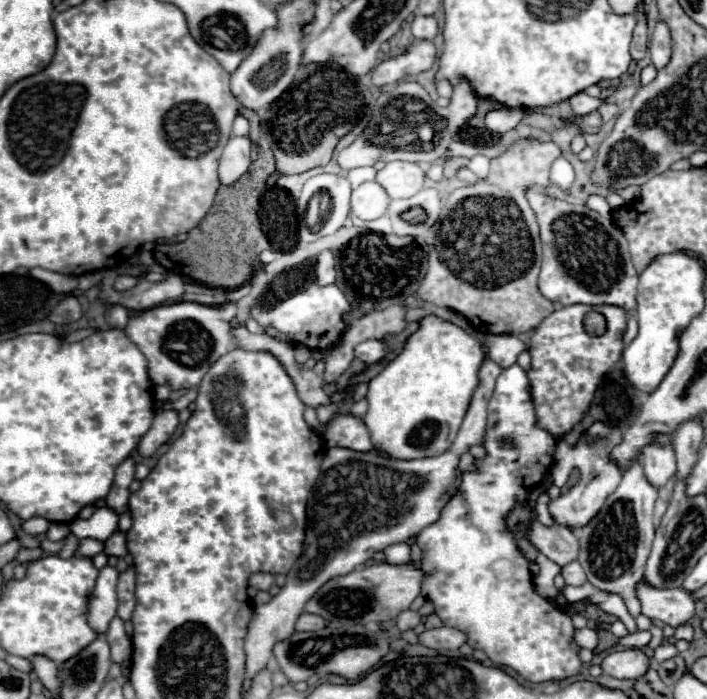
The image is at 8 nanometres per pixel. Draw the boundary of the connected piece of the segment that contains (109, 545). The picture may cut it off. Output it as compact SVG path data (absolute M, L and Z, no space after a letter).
M116 531L116 533L106 541L106 555L124 557L126 553L128 553L128 549L126 549L126 533L124 533L124 531Z

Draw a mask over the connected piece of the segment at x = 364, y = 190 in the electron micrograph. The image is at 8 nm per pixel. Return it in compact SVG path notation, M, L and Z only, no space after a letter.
M368 181L354 191L352 213L358 215L360 219L378 219L380 215L386 213L386 209L388 209L388 197L384 195L378 183Z

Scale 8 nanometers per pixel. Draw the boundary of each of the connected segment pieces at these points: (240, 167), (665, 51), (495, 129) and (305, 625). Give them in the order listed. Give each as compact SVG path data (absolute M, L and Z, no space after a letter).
M232 135L222 151L220 157L220 181L222 183L234 183L238 181L250 167L250 155L252 155L252 139L236 137Z
M658 21L652 37L650 37L650 57L656 69L666 67L666 63L670 61L672 55L672 39L670 39L670 29L666 27L666 23Z
M498 107L498 109L492 109L488 111L486 119L484 119L484 125L490 133L506 133L510 129L514 129L524 117L524 111L522 109L512 109L512 107Z
M302 613L296 621L296 631L320 631L326 627L326 621L320 615Z

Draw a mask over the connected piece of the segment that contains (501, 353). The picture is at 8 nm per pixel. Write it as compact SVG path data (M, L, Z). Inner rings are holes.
M488 335L486 339L490 359L502 369L514 365L518 355L526 351L526 343L516 335Z

